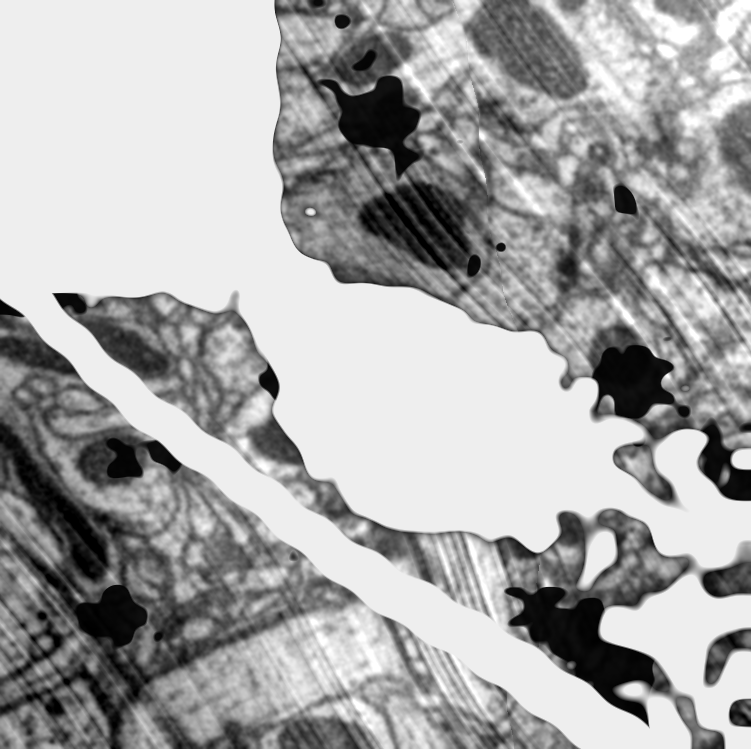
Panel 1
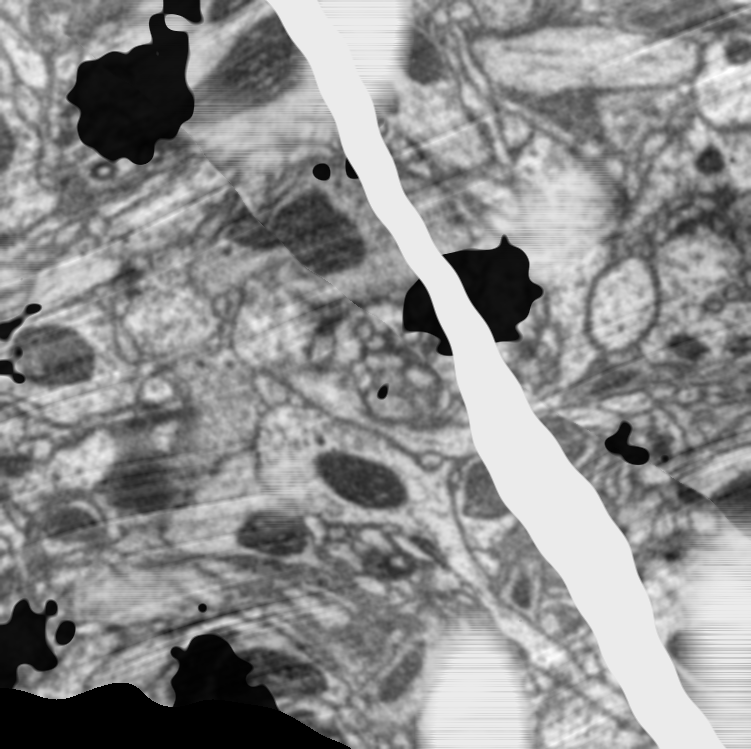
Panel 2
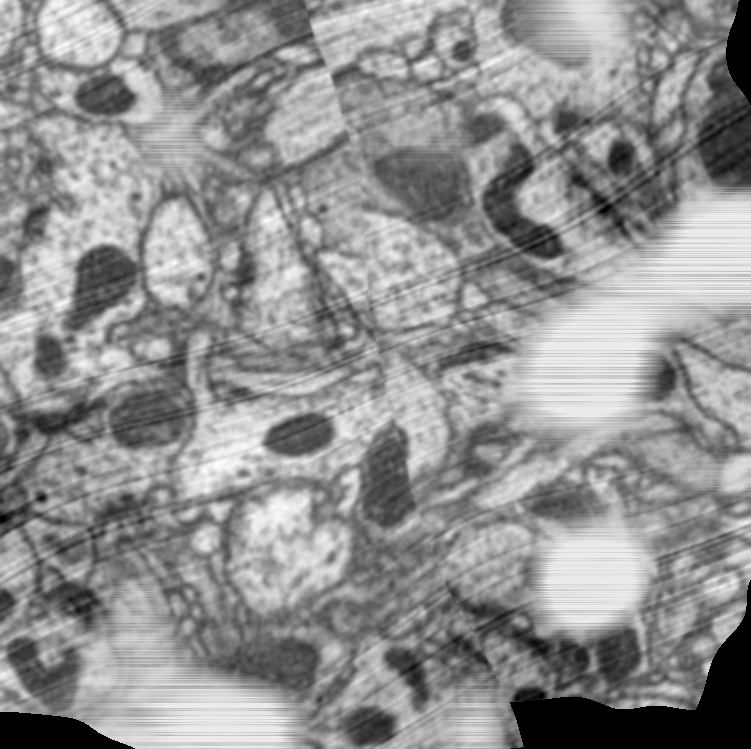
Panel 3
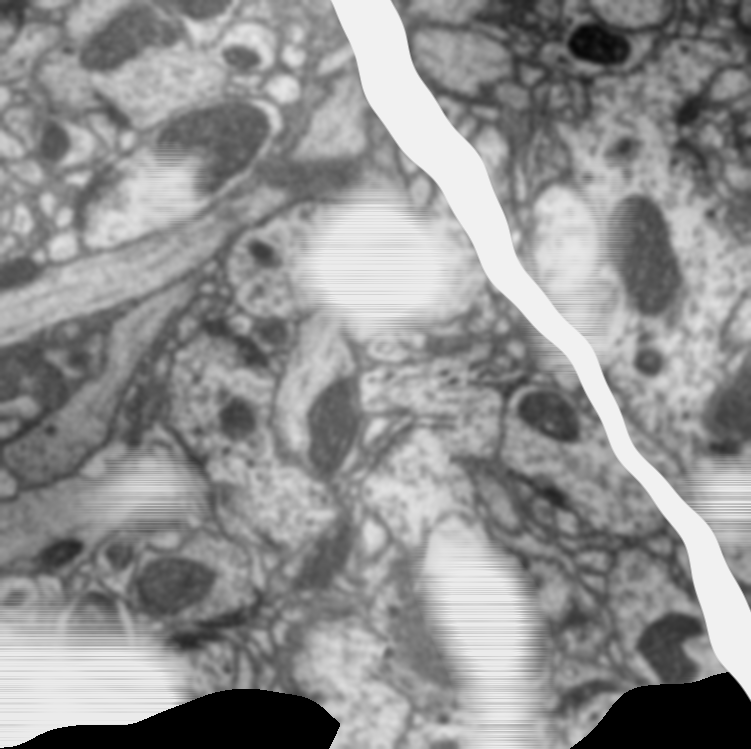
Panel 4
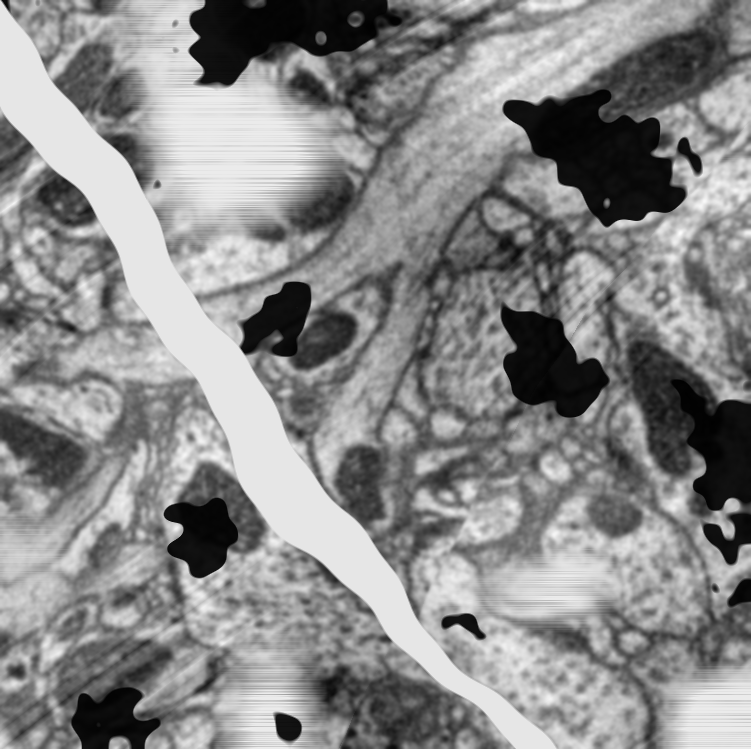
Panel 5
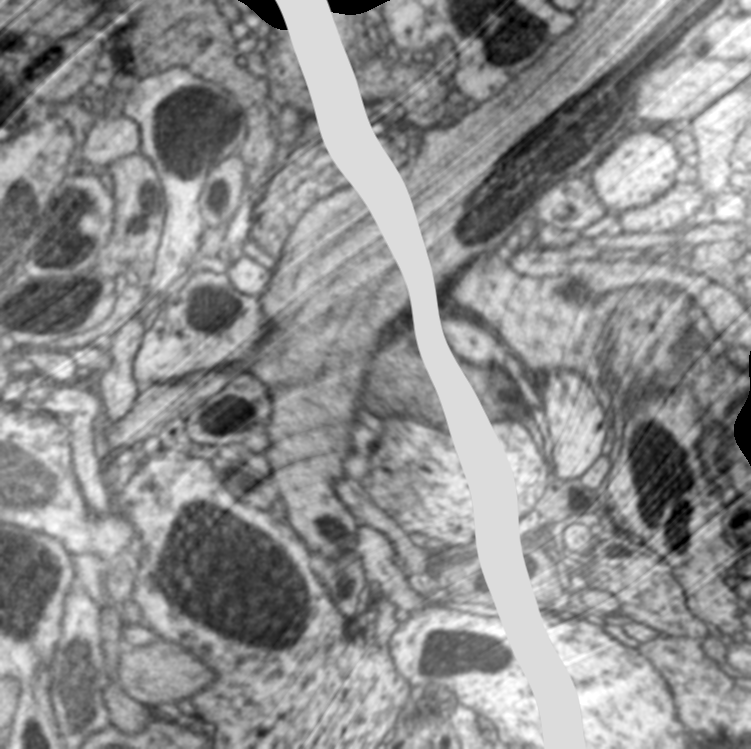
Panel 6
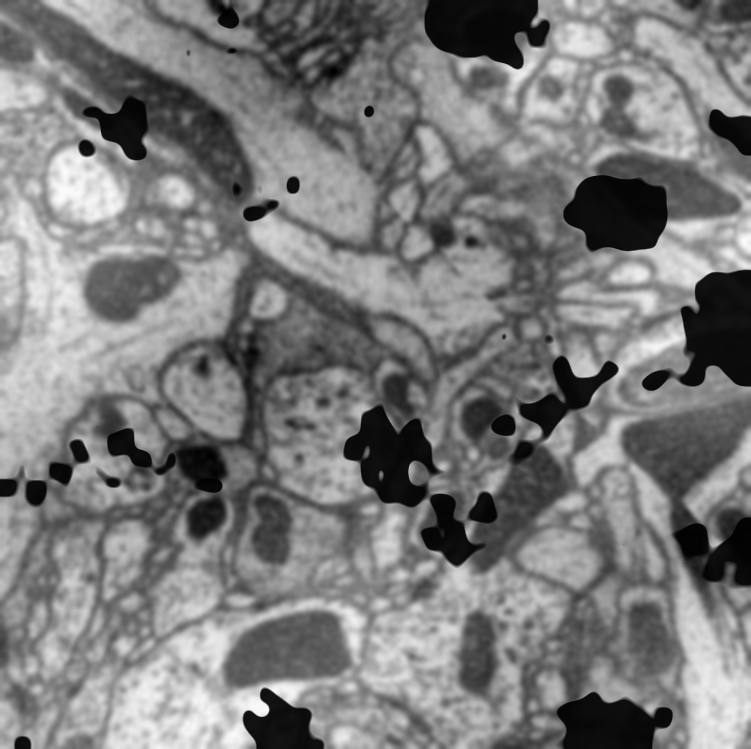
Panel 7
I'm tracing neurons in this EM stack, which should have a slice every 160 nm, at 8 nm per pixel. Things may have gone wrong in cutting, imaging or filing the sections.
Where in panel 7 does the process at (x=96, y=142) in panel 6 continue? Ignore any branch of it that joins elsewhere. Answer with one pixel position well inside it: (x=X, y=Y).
(x=577, y=38)

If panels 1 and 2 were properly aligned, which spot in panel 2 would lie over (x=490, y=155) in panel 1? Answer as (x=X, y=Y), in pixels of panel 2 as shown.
(x=249, y=192)

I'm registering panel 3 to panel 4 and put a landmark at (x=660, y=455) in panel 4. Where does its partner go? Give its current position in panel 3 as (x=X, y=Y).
(x=30, y=462)

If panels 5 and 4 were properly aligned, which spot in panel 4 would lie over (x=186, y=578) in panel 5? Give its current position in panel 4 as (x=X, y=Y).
(x=214, y=498)

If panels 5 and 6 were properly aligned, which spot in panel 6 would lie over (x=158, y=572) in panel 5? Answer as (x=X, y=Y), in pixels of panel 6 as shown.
(x=163, y=687)

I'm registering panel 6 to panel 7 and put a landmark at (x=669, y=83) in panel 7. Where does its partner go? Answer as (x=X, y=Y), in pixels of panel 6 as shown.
(x=52, y=190)

